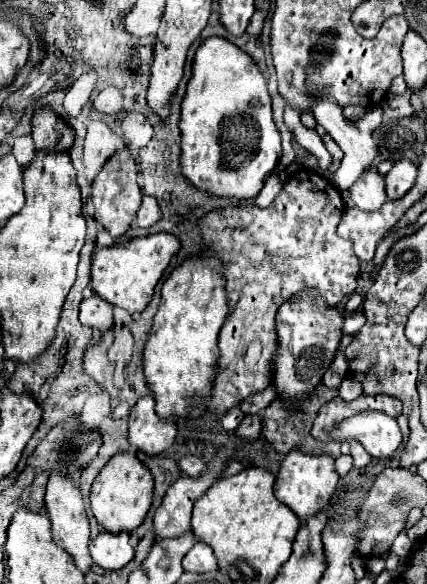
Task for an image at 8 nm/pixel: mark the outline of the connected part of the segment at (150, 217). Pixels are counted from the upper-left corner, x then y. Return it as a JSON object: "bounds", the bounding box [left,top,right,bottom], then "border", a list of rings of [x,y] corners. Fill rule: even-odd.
{"bounds":[136,195,162,229],"border":[[[146,195],[144,201],[142,201],[142,207],[138,211],[138,217],[136,217],[136,225],[142,227],[142,229],[150,229],[160,219],[162,219],[162,211],[158,207],[158,201],[154,197]]]}

